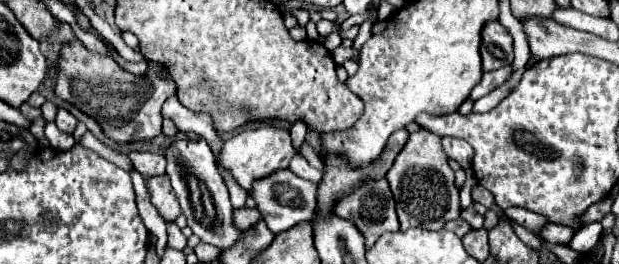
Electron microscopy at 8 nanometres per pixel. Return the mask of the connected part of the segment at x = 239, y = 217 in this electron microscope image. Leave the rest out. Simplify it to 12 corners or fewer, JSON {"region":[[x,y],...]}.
{"region":[[257,209],[233,211],[235,229],[245,231],[257,223],[261,213]]}

